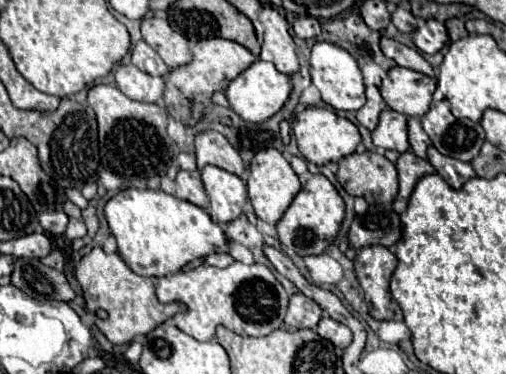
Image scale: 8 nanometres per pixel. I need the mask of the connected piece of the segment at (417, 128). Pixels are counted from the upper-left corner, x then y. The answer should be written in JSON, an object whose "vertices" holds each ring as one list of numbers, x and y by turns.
{"vertices":[[407,118,407,130,409,130,409,144,411,152,419,158,427,158,427,146,431,144,429,136,425,134,421,122,417,118]]}

